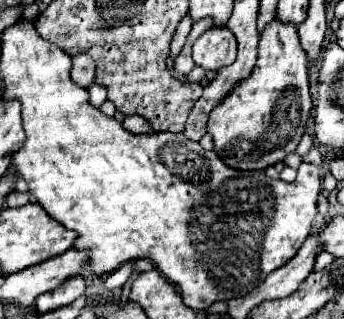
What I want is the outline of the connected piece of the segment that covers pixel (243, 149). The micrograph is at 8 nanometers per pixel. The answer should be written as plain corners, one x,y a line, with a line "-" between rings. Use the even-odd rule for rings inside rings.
274,19
260,37
258,61
254,65
252,75
246,81
238,83
230,93
230,97
222,99
216,105
216,109
210,113
208,119
208,133
214,139
214,151
228,167
240,171
250,171
250,169
262,171
278,161
284,161
288,153
296,151
300,137
306,129
306,121
310,117
310,109
312,109
312,99
308,93
308,61
304,49
300,47
296,27
282,25
280,21

